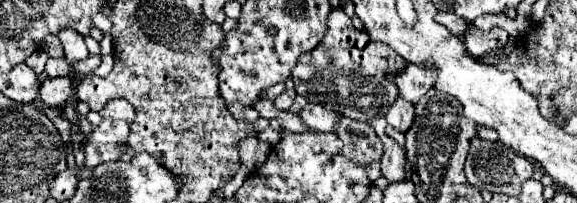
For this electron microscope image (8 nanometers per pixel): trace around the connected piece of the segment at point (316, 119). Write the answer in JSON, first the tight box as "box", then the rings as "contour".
{"box":[301,103,341,133],"contour":[[[307,103],[305,109],[301,111],[301,119],[309,125],[311,131],[321,131],[321,133],[331,133],[333,127],[337,125],[337,121],[341,119],[339,113],[325,109],[323,105],[315,105],[315,103]]]}

